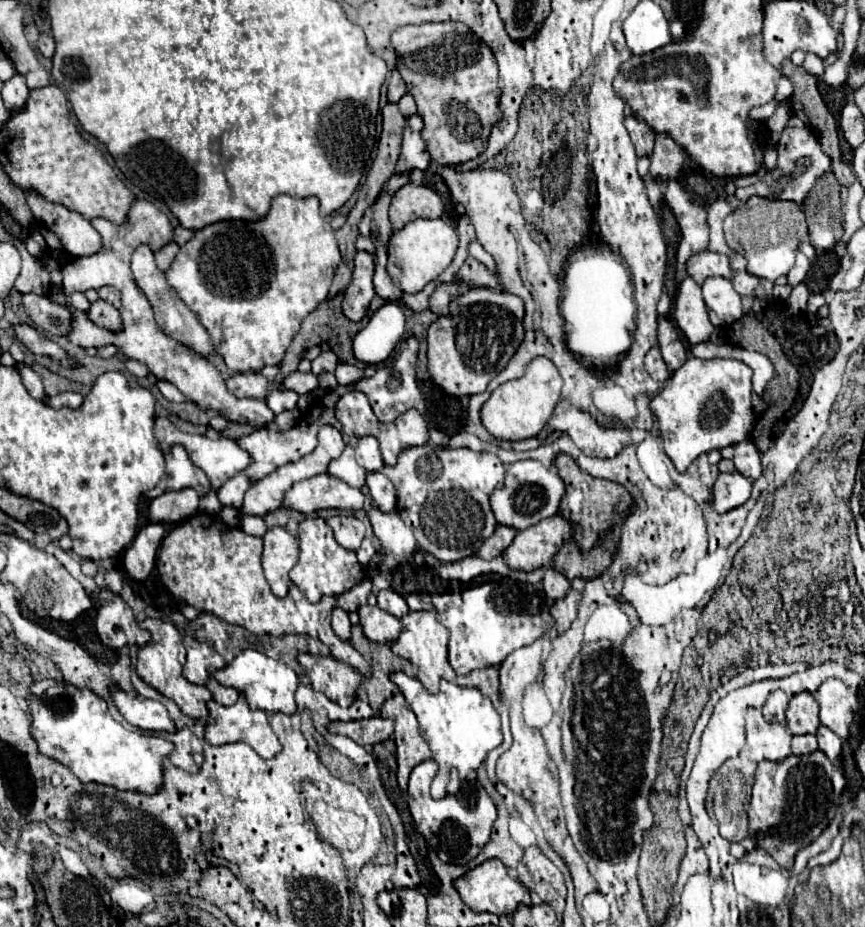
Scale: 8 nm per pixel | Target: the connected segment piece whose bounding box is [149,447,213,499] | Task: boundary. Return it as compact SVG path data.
M173 447L171 453L165 455L165 475L163 479L157 483L155 489L149 491L149 497L159 497L165 491L177 491L177 489L185 489L191 487L195 489L201 497L207 495L209 491L213 491L207 475L187 457L183 447Z

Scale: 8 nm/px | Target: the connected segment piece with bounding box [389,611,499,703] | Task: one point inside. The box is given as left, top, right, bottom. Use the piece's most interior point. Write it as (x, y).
(423, 641)

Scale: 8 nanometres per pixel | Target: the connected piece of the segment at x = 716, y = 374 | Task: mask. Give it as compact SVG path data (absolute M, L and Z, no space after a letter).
M689 357L683 367L667 379L665 389L651 399L665 453L677 471L683 473L701 453L749 439L755 423L751 411L751 375L751 367L737 359Z

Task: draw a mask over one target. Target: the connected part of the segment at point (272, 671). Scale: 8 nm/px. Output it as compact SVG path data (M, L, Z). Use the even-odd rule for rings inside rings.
M245 649L221 671L215 671L213 677L225 687L235 687L237 691L245 693L247 703L253 709L263 709L267 713L281 711L281 713L289 713L289 715L297 711L297 703L295 703L295 691L299 687L297 673L291 667L287 667L283 661L271 659L265 653L259 653L255 649Z

